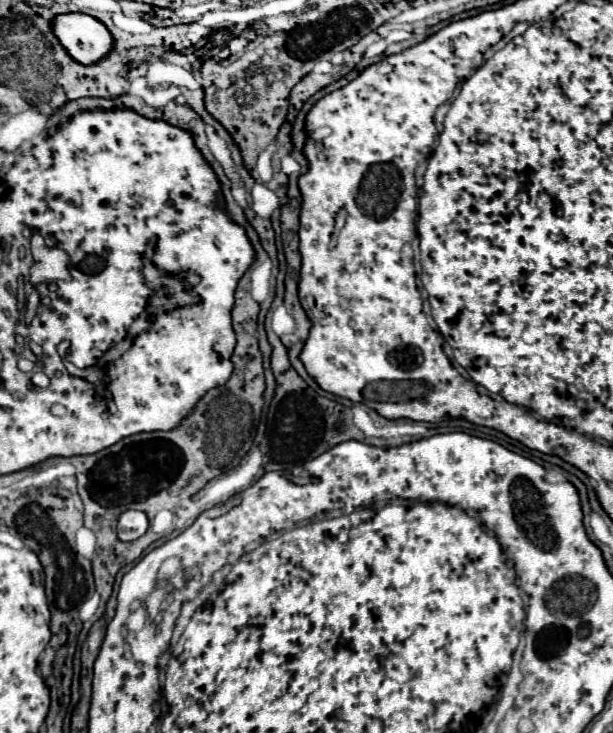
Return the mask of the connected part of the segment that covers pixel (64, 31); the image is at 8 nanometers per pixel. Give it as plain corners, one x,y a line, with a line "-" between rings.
59,14
51,20
51,30
55,32
59,44
63,44
67,54
83,66
91,66
107,58
107,54
115,46
115,38
107,30
107,26
89,14

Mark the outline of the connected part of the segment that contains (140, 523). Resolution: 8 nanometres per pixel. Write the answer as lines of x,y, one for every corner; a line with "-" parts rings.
125,510
119,516
119,524
117,524
119,540
123,540
123,542
137,540
139,536
143,536
147,532
147,526
149,526
149,520
147,520
147,514
145,512

